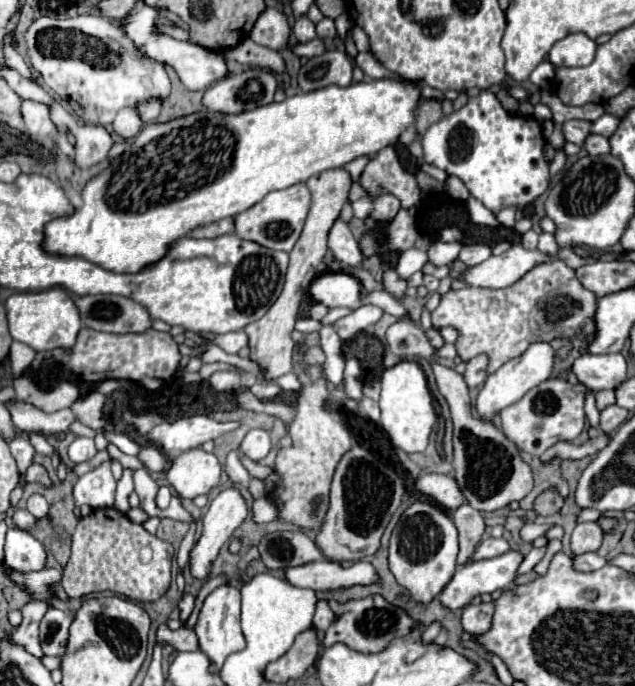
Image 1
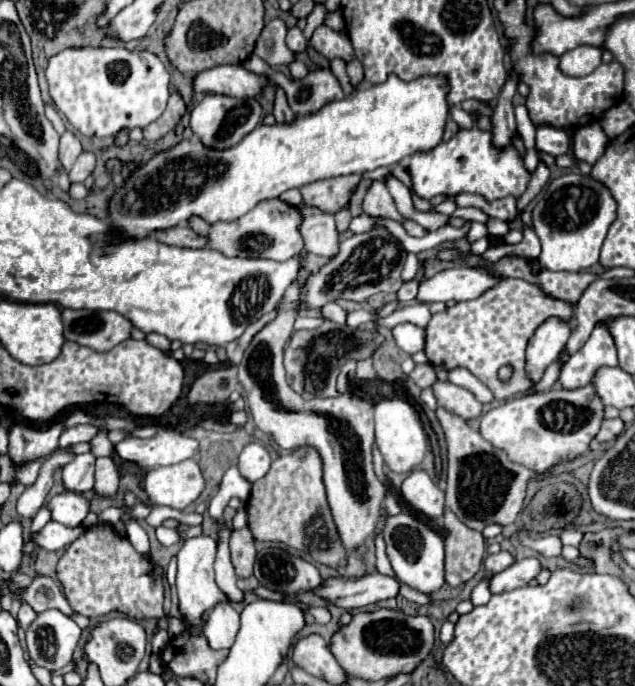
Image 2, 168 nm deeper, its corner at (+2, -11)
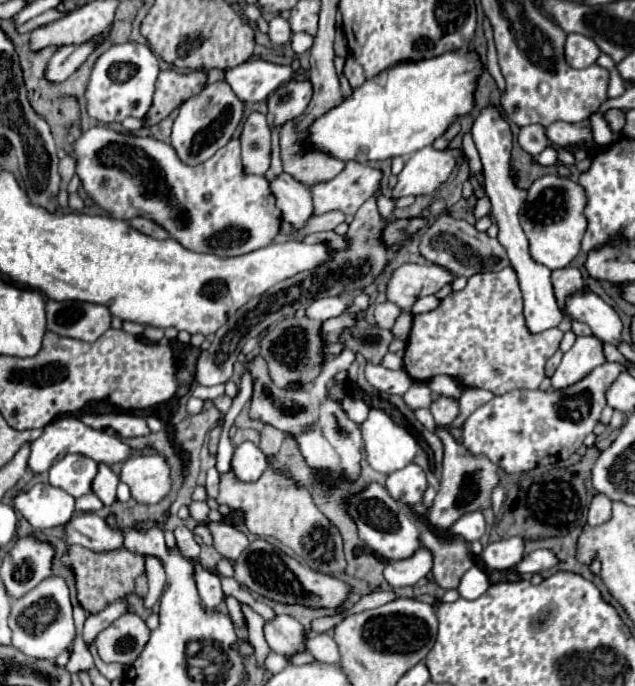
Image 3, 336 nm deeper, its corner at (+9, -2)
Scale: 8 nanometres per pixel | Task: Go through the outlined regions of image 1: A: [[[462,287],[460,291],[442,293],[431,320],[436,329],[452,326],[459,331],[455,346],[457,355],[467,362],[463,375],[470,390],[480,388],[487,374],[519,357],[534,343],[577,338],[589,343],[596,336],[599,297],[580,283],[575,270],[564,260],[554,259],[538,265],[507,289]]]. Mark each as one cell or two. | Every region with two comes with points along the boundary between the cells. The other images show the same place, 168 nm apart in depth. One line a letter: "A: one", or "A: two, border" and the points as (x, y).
A: two, border (467, 362), (476, 354), (482, 352), (488, 358), (487, 373)

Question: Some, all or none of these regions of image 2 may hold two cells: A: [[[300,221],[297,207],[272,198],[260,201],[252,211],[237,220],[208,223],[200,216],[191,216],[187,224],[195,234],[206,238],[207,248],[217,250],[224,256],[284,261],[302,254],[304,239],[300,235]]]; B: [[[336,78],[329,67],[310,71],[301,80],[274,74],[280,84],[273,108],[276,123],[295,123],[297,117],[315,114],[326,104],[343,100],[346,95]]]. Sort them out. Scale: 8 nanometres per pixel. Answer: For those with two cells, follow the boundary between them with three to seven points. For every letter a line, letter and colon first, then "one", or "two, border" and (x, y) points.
A: one
B: two, border (278, 87), (283, 91), (288, 107), (297, 116)

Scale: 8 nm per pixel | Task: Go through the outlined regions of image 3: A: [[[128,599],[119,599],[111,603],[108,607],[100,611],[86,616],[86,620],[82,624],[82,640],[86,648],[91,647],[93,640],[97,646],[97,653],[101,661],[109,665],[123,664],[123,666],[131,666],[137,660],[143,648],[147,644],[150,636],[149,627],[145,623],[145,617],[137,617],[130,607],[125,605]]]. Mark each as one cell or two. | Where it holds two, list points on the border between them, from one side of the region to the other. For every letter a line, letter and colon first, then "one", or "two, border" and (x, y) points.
A: two, border (129, 610), (103, 628), (96, 635), (95, 639)

